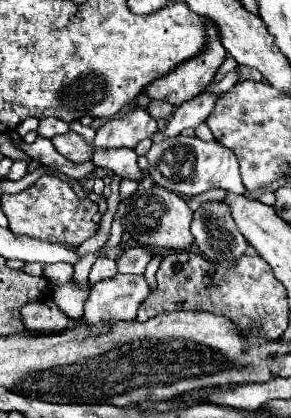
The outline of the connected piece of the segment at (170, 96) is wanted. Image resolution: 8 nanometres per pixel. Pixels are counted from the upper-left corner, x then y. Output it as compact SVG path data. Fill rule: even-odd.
M204 20L204 24L206 24L206 30L208 30L208 46L206 46L206 50L204 50L200 56L196 56L196 58L192 58L192 60L180 64L178 68L174 68L170 74L166 74L166 76L158 78L156 82L152 82L152 84L146 88L146 96L148 96L150 100L164 100L164 102L168 102L168 104L172 104L172 106L180 106L182 102L188 102L190 98L202 94L202 92L206 90L206 86L212 82L216 70L220 68L220 64L222 64L224 58L226 58L226 50L224 50L224 46L222 46L220 40L218 40L218 30L216 30L216 26L210 24L208 20Z

